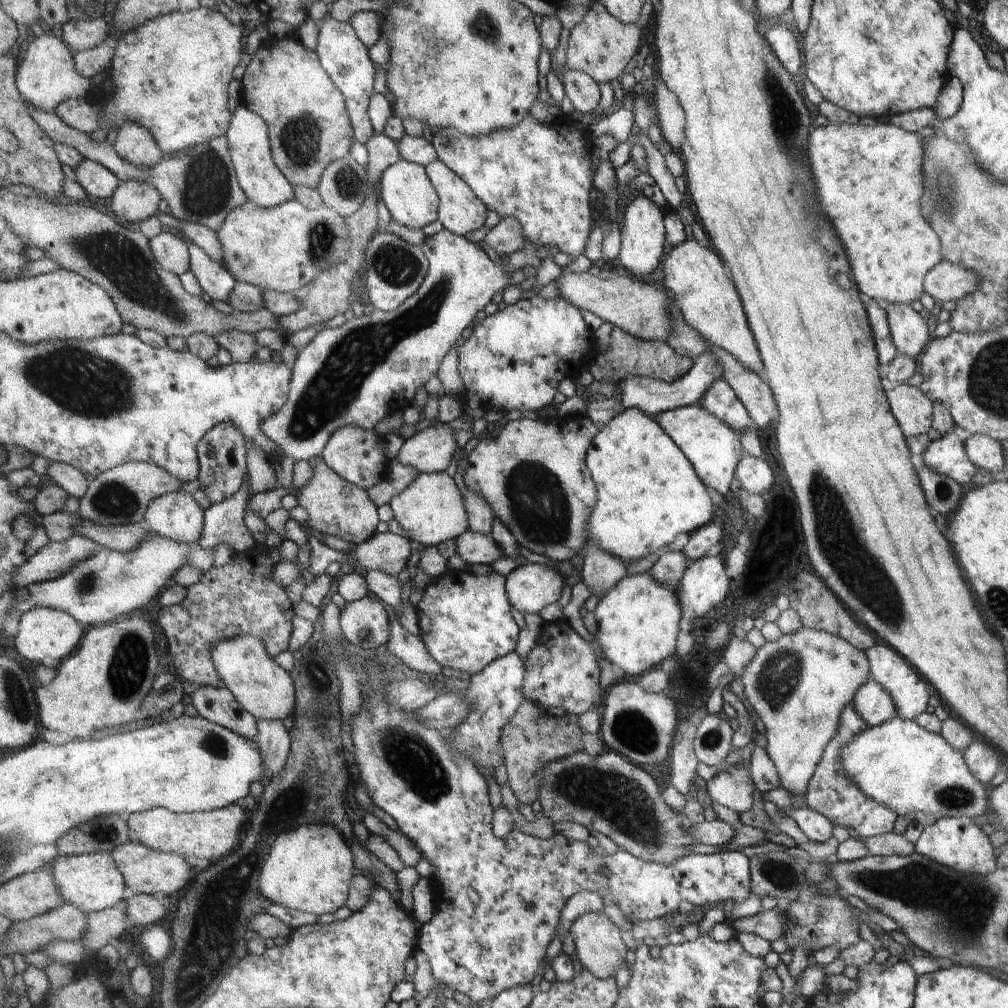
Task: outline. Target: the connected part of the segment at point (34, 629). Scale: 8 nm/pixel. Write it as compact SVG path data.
M41 607L26 612L19 621L19 631L15 636L17 651L27 660L39 662L39 665L48 665L58 669L67 657L78 650L87 627L75 620L74 616L60 610Z

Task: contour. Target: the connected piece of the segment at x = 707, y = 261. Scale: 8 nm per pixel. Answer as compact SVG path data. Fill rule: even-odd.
M689 237L683 244L673 247L668 254L664 262L664 274L664 285L673 294L673 300L681 308L687 324L709 344L729 352L745 368L763 378L763 363L755 346L754 335L747 328L749 322L745 322L742 302L739 302L733 284L727 280L719 258Z

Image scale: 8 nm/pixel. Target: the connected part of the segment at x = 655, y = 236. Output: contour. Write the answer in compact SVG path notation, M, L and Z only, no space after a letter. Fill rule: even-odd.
M639 193L624 210L622 249L619 260L631 276L635 276L638 281L641 281L643 276L651 274L661 264L667 236L665 220L666 213L661 212L659 205L643 193Z

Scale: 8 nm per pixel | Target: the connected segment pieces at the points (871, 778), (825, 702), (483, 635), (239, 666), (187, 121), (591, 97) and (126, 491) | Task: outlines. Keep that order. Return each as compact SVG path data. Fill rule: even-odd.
M893 717L874 727L867 727L855 734L839 752L839 762L845 776L871 800L891 808L897 816L923 812L938 818L970 818L979 816L987 808L988 787L984 787L967 770L961 752L953 750L941 736L931 734L915 722Z
M801 627L797 632L782 634L781 638L766 642L756 649L753 658L743 669L736 688L764 726L767 742L764 750L777 770L779 787L787 794L793 794L797 798L804 796L827 741L835 736L843 706L851 702L855 690L863 686L869 678L865 653L859 652L858 648L853 648L845 640L823 631Z
M450 570L432 580L421 594L423 598L416 606L422 632L421 638L429 654L443 668L455 668L472 676L485 670L498 658L503 658L517 650L521 628L515 622L513 608L507 598L505 576L495 572L485 576Z
M251 634L217 640L211 648L211 658L221 680L235 695L237 702L258 720L282 720L295 712L296 688L294 680L274 658L269 656L263 640Z
M201 7L189 12L173 12L145 22L119 41L111 68L107 76L111 80L109 90L104 90L103 103L95 108L89 102L89 96L63 101L56 113L69 126L79 132L91 134L97 127L108 131L114 125L120 129L123 122L133 121L147 128L157 140L165 155L187 152L199 144L213 138L228 136L233 112L229 110L229 84L233 80L233 70L241 62L241 52L245 47L242 23L237 26L225 17L223 9Z
M563 70L562 74L565 94L574 107L583 114L596 110L602 99L600 83L581 70Z
M128 462L95 477L90 483L87 494L79 499L77 515L95 524L137 525L146 520L146 512L153 500L181 488L175 476L164 468L146 462Z

